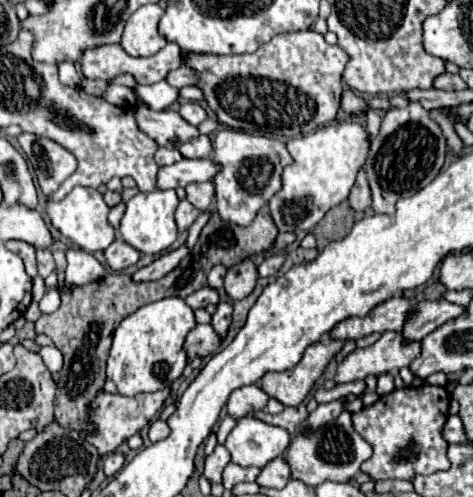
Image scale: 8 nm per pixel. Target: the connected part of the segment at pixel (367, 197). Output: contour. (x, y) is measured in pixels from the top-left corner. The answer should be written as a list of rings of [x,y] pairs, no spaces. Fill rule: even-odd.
[[[361,170],[357,174],[357,182],[355,182],[355,188],[353,192],[349,194],[349,206],[357,212],[365,212],[371,208],[371,190],[369,190],[369,184],[367,184],[367,178],[365,178],[365,172]]]

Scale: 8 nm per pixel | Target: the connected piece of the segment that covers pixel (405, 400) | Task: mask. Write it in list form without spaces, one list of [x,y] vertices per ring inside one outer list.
[[[405,386],[353,414],[355,430],[373,446],[373,456],[361,466],[361,472],[369,474],[373,480],[413,480],[419,474],[447,470],[451,466],[447,458],[449,444],[441,436],[441,430],[449,414],[449,400],[451,394],[445,386]]]

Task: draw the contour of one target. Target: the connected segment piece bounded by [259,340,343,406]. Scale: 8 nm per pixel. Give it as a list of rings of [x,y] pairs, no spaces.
[[[333,340],[329,344],[311,344],[301,362],[295,366],[295,370],[285,372],[269,372],[261,378],[259,386],[267,396],[279,400],[283,406],[297,406],[305,400],[307,392],[311,390],[313,382],[321,376],[329,360],[337,354],[337,350],[343,346],[343,342]]]

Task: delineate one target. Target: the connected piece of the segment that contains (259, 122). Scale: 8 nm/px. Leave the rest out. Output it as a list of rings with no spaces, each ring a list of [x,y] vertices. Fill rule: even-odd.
[[[297,30],[287,34],[277,34],[271,42],[263,44],[253,54],[241,56],[217,56],[217,54],[197,54],[189,52],[183,56],[183,64],[193,68],[199,74],[195,86],[201,88],[203,100],[217,114],[221,124],[243,132],[259,132],[269,136],[295,138],[301,134],[309,134],[323,124],[335,120],[339,110],[339,100],[343,92],[343,70],[349,62],[349,54],[341,46],[331,46],[325,38],[315,30]]]

